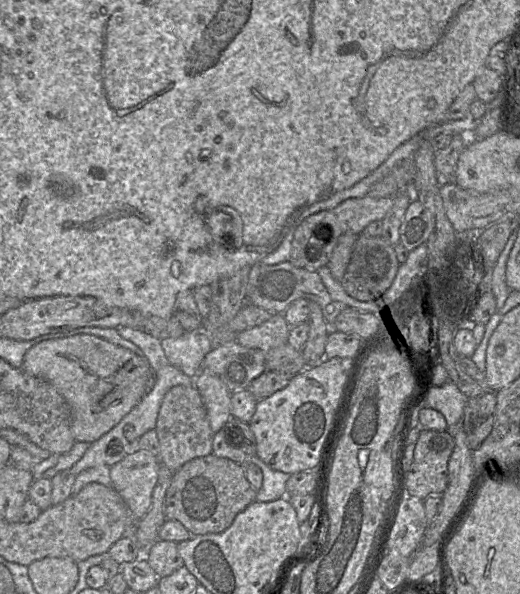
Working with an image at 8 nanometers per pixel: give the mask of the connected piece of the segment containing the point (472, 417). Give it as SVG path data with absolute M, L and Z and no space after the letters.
M496 392L468 398L462 417L463 429L467 436L467 445L474 451L489 436L493 429L496 409Z

